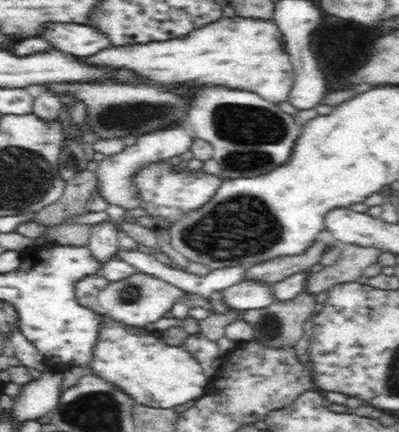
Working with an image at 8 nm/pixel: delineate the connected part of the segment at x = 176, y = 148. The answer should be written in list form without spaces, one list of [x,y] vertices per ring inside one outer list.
[[[178,122],[172,126],[158,128],[154,132],[148,132],[144,136],[137,137],[133,145],[127,146],[118,154],[107,156],[105,160],[98,161],[96,190],[108,204],[114,204],[130,212],[131,209],[138,209],[138,199],[134,197],[134,188],[130,186],[131,175],[138,171],[140,167],[147,166],[158,160],[172,158],[184,154],[192,146],[196,136],[188,128],[186,122]]]

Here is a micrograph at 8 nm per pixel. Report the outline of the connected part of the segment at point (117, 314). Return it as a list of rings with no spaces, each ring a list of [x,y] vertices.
[[[136,273],[111,284],[106,285],[98,296],[98,307],[105,318],[113,318],[127,325],[144,328],[150,322],[170,316],[170,308],[180,302],[185,291],[165,280],[148,273]]]

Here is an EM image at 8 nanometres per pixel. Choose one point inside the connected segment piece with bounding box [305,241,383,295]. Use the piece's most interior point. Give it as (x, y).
(354, 258)

